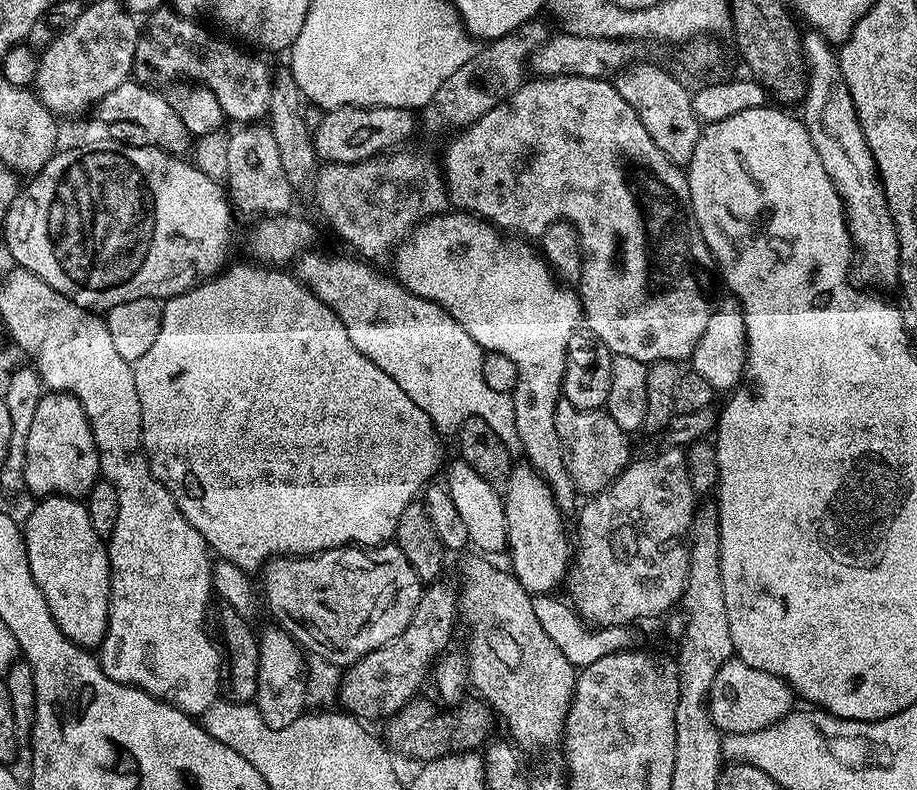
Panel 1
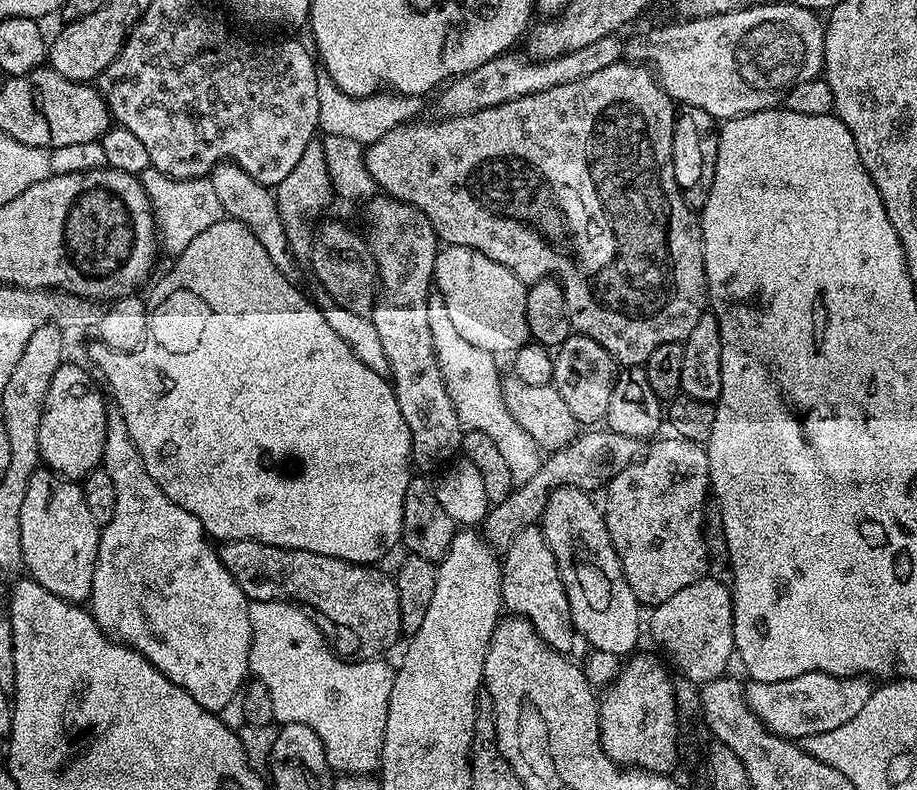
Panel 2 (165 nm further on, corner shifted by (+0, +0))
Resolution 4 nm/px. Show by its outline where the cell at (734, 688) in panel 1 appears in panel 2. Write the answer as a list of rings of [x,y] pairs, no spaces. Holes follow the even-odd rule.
[[[821,672],[798,674],[798,678],[786,678],[782,682],[751,681],[745,687],[744,697],[750,710],[776,736],[784,736],[793,742],[803,742],[814,734],[826,734],[838,726],[850,722],[862,706],[870,702],[874,691],[871,679],[862,676],[831,676]]]

